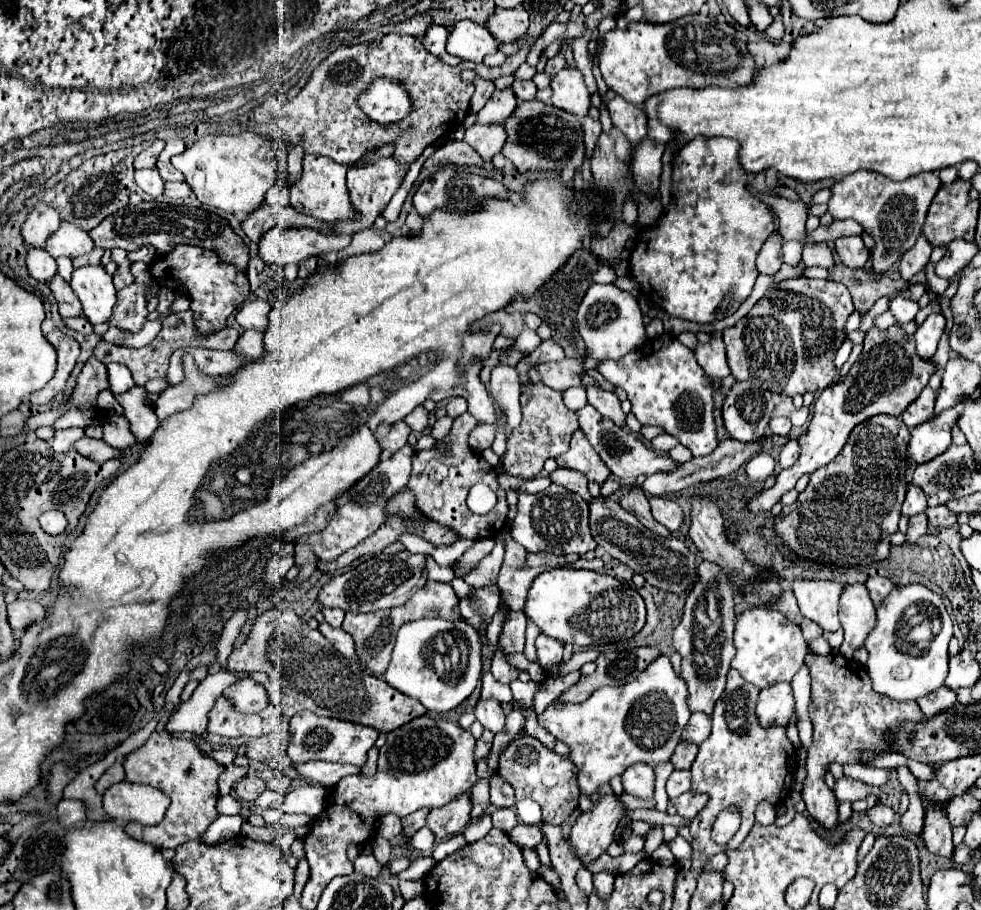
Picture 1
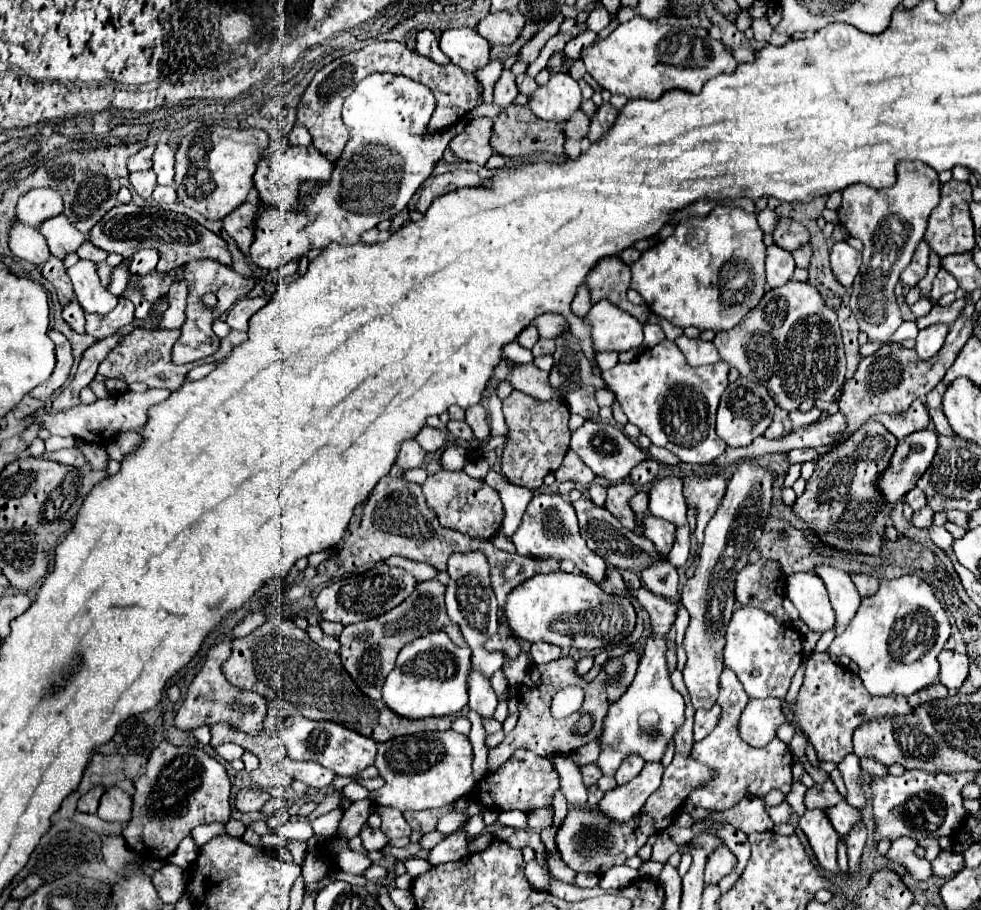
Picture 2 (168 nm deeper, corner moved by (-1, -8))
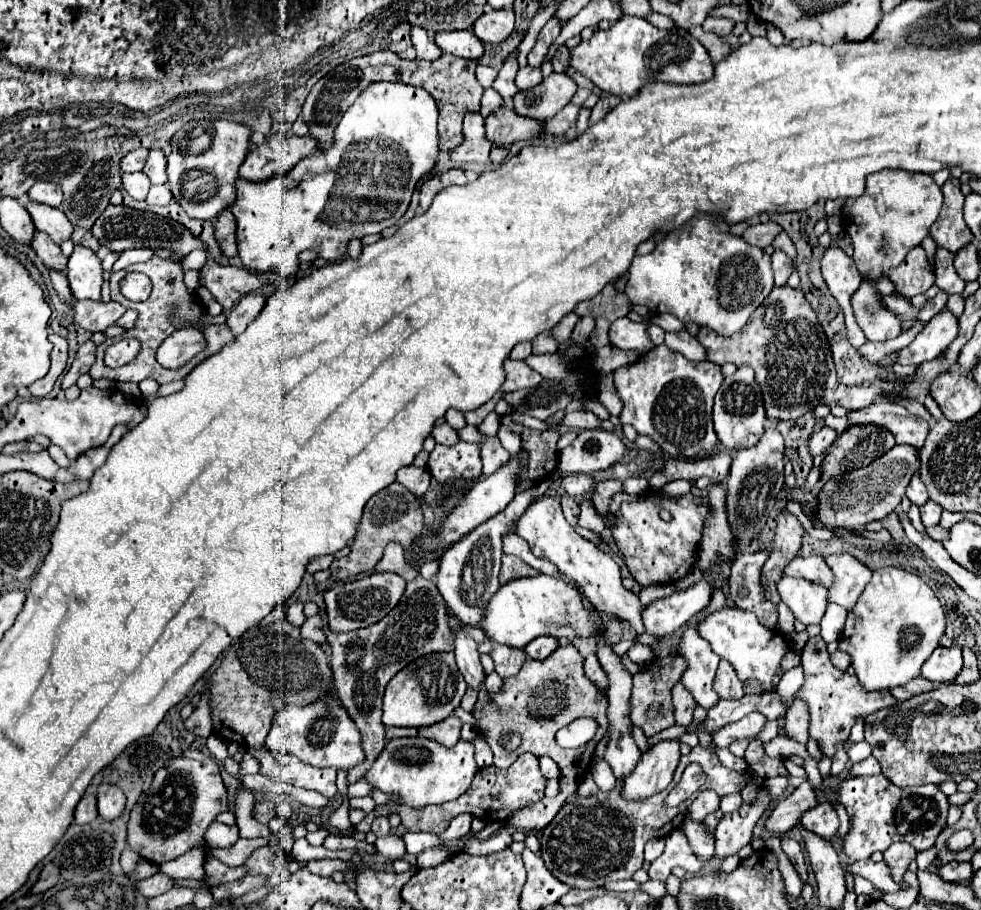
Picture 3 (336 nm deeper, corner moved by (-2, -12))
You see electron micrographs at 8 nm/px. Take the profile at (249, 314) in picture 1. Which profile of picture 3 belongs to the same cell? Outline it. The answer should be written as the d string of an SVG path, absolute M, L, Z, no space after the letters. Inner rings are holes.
M247 294L243 296L233 310L227 314L227 326L231 328L233 334L241 334L245 332L245 328L249 326L249 322L253 322L259 312L265 306L265 298L263 296L255 296L255 294Z

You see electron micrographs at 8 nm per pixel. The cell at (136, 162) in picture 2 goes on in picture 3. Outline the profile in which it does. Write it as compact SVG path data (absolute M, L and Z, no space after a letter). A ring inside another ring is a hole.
M137 148L129 154L123 156L121 160L121 172L137 172L137 170L143 170L143 164L145 164L145 158L147 158L149 150L147 148Z

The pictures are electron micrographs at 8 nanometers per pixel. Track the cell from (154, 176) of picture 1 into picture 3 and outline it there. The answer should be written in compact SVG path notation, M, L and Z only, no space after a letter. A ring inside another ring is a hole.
M133 172L133 174L123 174L123 188L129 192L131 198L135 200L145 200L149 188L151 188L151 180L147 180L147 176L143 176L143 172Z

